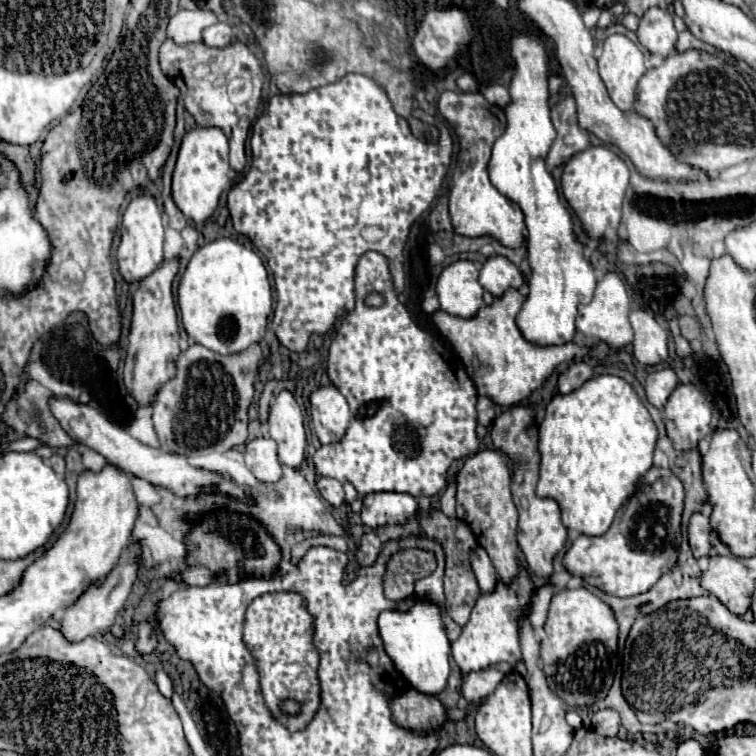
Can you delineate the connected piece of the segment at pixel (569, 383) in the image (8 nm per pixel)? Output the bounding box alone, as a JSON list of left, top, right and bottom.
[558,362,592,394]

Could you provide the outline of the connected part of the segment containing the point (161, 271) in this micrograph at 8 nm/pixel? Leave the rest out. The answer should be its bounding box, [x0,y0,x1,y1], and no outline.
[124,260,180,406]

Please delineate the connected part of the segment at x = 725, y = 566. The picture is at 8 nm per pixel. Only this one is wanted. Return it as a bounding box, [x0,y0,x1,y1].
[700,556,754,616]

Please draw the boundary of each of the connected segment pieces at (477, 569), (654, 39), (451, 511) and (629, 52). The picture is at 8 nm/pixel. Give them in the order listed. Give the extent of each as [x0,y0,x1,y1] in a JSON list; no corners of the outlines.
[[470,544,498,592],[636,8,678,58],[440,482,456,518],[598,34,646,110]]

